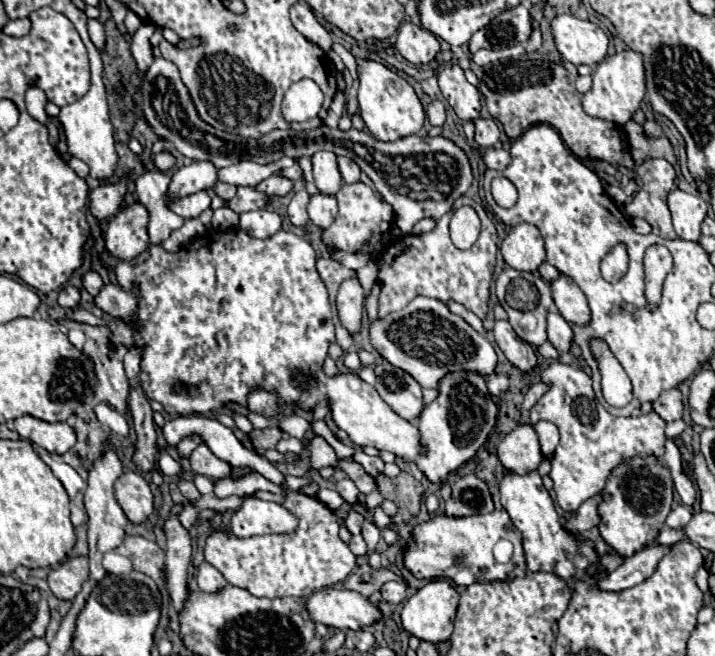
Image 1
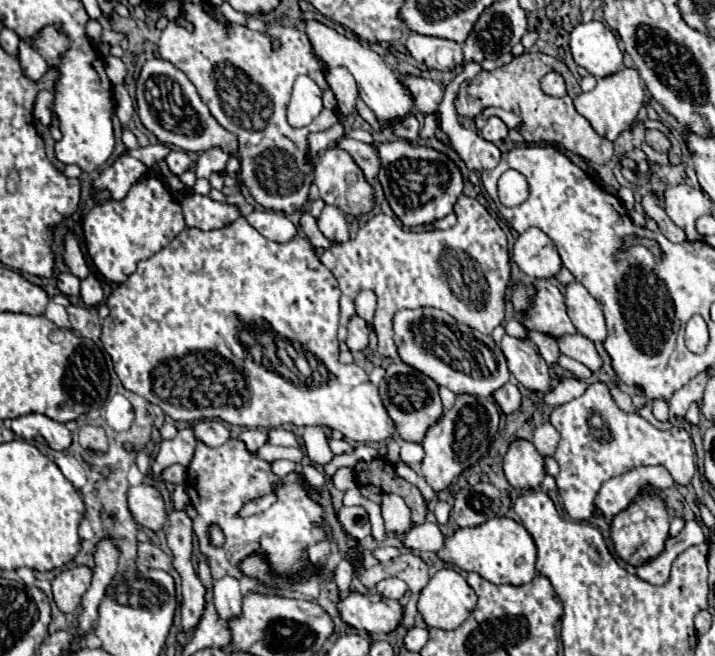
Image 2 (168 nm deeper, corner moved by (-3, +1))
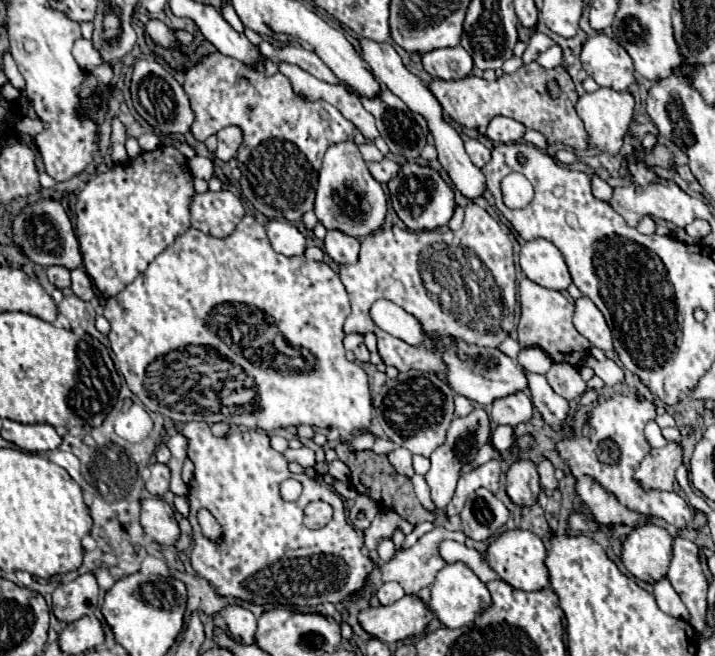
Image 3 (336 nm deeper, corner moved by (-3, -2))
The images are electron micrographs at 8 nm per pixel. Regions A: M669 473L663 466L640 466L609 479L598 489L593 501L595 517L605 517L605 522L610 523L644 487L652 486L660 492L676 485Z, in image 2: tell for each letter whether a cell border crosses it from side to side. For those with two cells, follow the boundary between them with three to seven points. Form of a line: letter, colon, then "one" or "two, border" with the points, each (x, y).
A: one

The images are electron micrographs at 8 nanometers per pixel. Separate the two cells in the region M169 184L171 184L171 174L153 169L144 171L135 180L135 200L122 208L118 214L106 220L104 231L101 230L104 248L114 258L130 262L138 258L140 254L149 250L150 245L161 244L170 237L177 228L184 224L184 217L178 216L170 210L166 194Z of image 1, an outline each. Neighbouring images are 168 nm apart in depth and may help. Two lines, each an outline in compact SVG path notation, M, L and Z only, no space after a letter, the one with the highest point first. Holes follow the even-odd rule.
M153 169L144 171L135 180L135 200L144 204L149 212L148 235L153 244L161 244L184 224L184 217L170 210L166 194L171 174Z
M133 200L131 204L122 208L118 214L104 222L103 226L106 225L106 228L104 228L104 231L101 230L101 233L105 250L114 258L125 262L130 262L130 260L138 258L140 254L149 250L150 245L152 245L152 241L148 235L149 218L146 206L137 200Z

